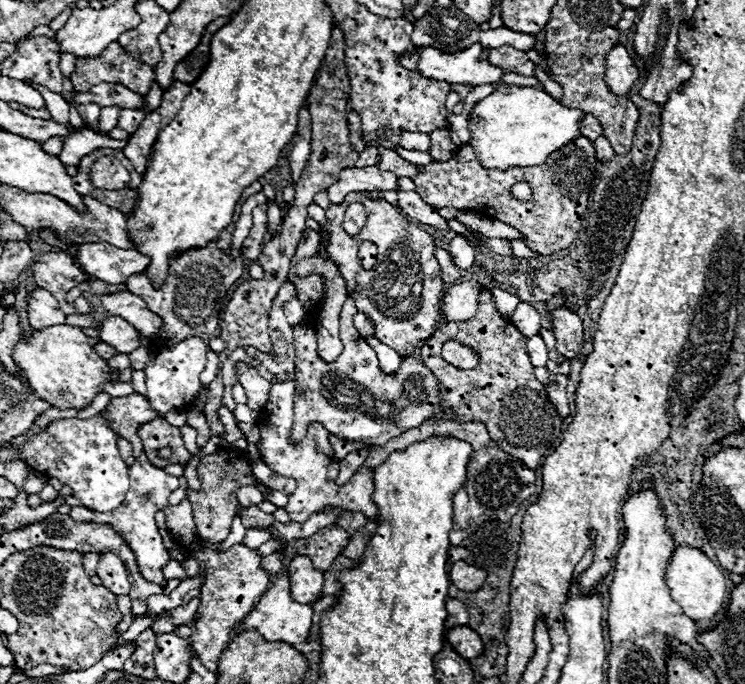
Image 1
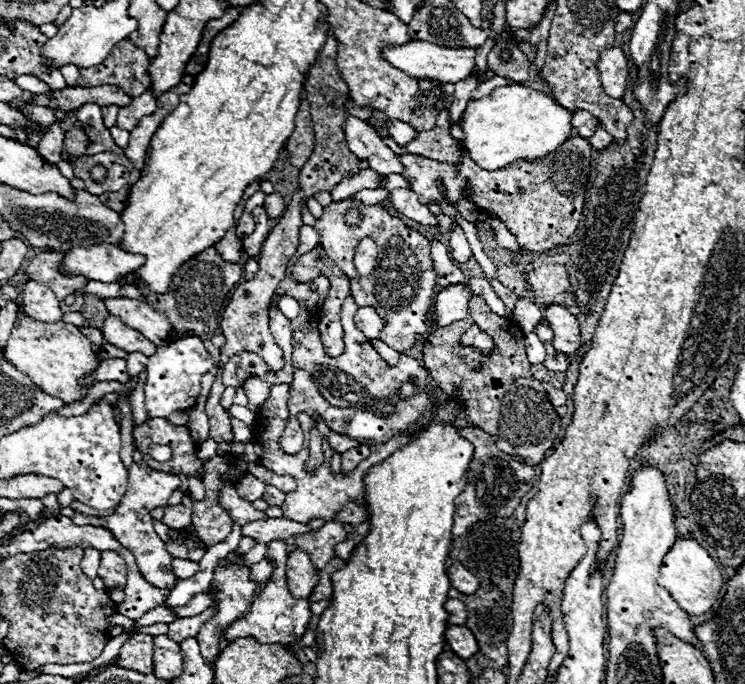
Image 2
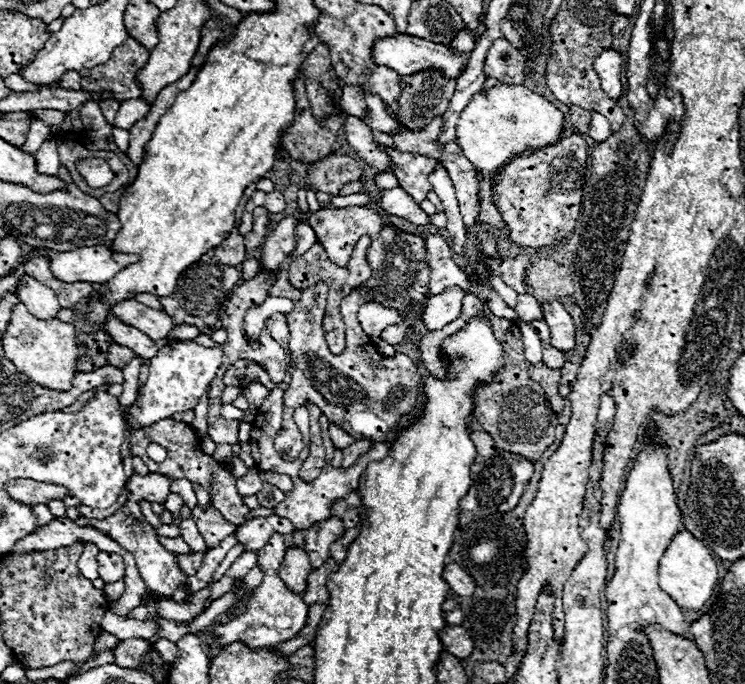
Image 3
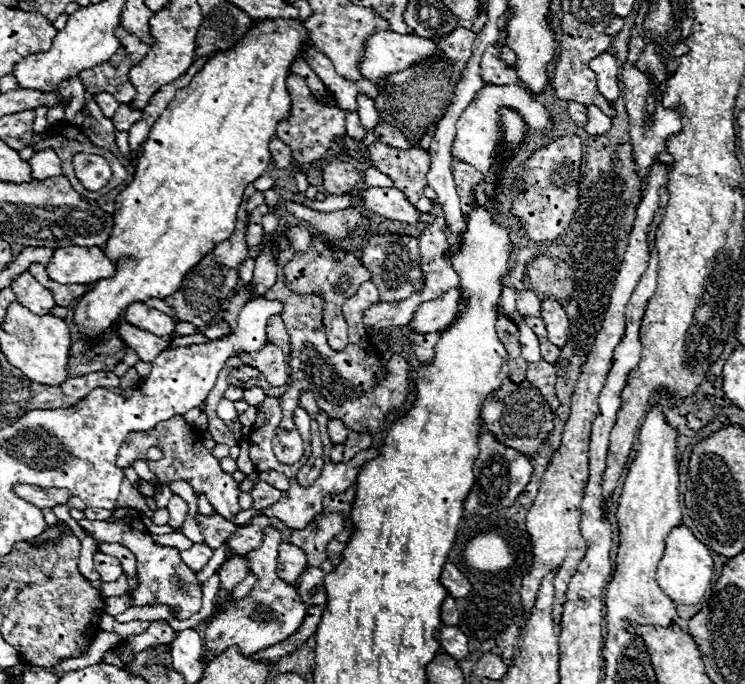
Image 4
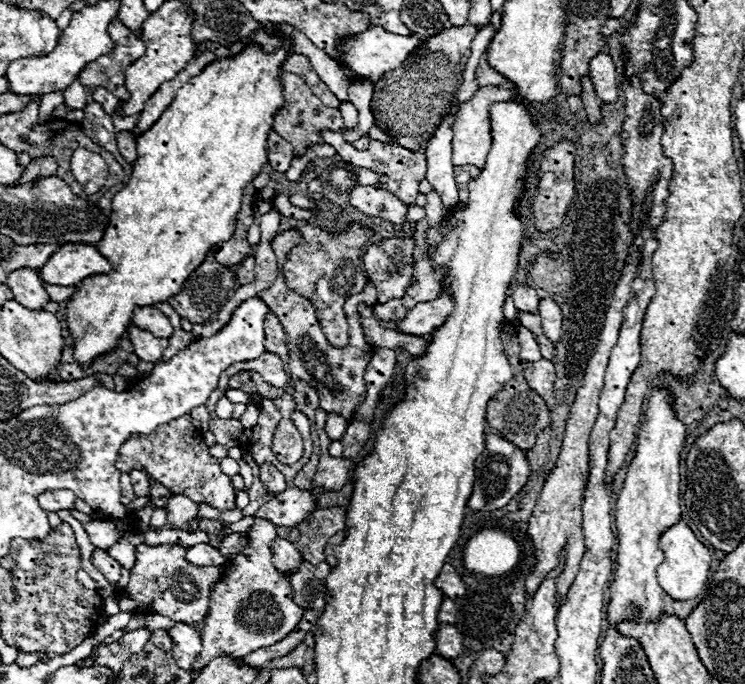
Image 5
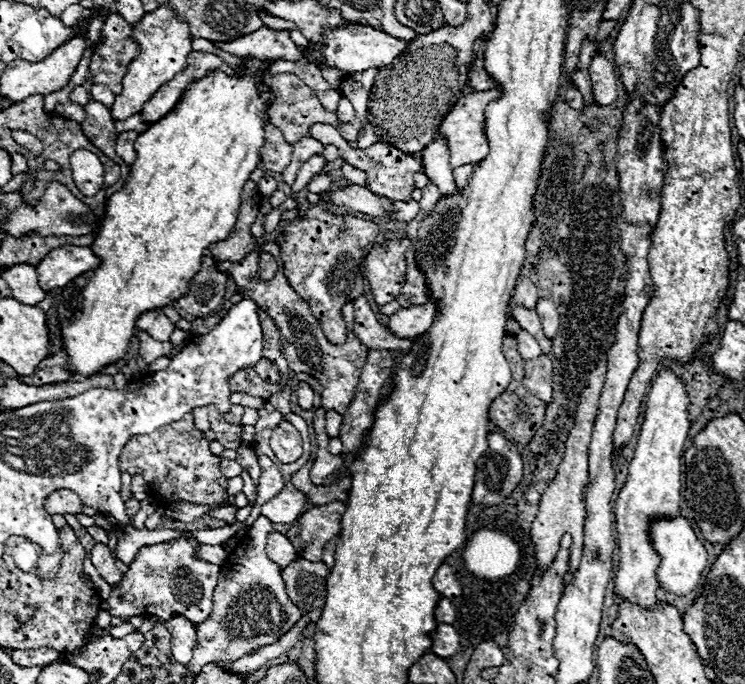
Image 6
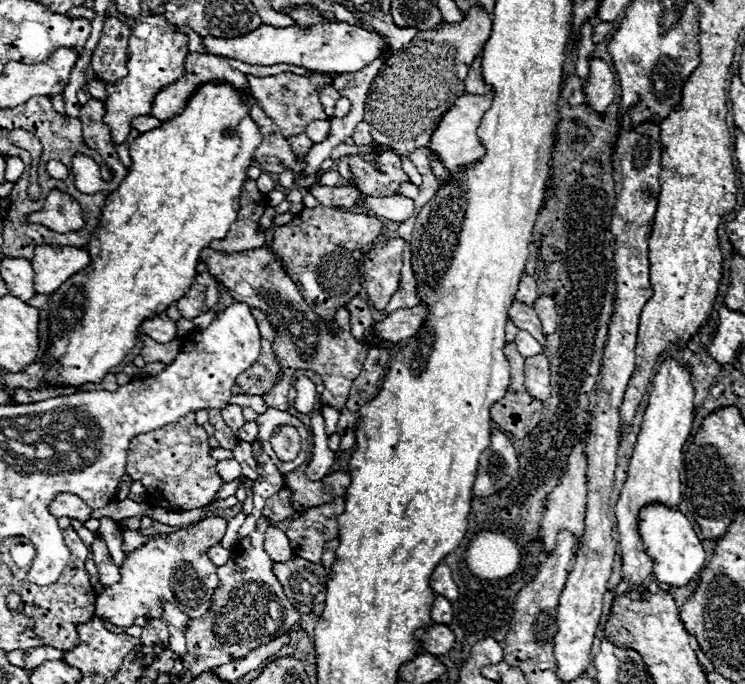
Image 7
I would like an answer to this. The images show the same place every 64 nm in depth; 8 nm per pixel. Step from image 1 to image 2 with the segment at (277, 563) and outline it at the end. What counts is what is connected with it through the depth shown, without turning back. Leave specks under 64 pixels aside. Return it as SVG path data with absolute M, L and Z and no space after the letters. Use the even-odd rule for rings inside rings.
M264 558L258 564L254 564L254 568L252 568L252 580L266 582L268 576L272 576L272 572L274 572L274 562L270 558Z

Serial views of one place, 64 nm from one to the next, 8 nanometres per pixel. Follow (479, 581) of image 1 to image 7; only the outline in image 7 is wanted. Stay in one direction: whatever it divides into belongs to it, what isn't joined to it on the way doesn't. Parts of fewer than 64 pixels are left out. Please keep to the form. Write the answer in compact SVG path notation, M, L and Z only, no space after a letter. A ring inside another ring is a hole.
M440 564L436 568L436 572L432 574L432 580L430 580L430 588L434 592L438 592L440 596L448 598L448 600L456 600L458 598L458 586L456 582L452 580L452 572L446 564Z

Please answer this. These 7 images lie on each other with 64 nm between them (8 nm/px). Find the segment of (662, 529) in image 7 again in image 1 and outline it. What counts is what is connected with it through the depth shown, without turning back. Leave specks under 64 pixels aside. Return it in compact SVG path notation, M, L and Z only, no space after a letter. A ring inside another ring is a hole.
M678 546L666 568L666 582L672 592L672 600L680 604L684 614L692 620L712 620L726 600L726 582L718 566L694 546Z

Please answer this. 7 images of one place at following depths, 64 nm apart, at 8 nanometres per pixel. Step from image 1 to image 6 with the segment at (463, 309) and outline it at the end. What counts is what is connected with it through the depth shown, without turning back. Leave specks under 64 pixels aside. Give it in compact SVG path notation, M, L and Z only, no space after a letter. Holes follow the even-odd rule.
M436 302L410 306L390 316L388 328L400 338L414 338L414 336L424 334L432 326L436 314L438 314Z

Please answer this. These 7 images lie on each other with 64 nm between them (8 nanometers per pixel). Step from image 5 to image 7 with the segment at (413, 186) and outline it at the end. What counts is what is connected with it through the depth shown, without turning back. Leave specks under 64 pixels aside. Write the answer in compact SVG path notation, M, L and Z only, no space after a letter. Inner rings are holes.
M314 120L314 122L308 124L308 128L306 128L306 136L308 136L310 140L314 140L314 142L324 140L324 138L328 136L328 132L330 132L330 122L326 122L326 120ZM382 150L382 152L372 152L372 154L352 154L348 164L350 164L352 174L356 176L356 182L350 182L350 184L358 186L358 190L366 192L368 196L396 196L400 194L398 188L410 182L406 172L402 170L400 156L394 150Z

